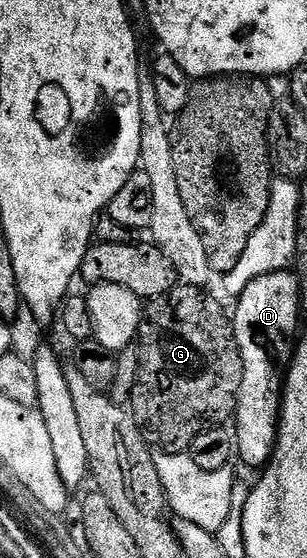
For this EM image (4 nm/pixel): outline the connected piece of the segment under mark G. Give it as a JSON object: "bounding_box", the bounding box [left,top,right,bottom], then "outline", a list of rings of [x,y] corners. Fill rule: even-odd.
{"bounding_box":[128,283,248,453],"outline":[[[179,283],[170,289],[162,297],[155,297],[145,306],[142,315],[142,327],[138,330],[138,340],[136,348],[140,355],[140,371],[138,372],[138,382],[132,391],[128,405],[132,410],[134,417],[142,426],[145,436],[149,438],[159,450],[168,453],[186,453],[196,439],[196,435],[204,435],[204,431],[208,431],[217,425],[225,425],[237,414],[238,411],[238,396],[240,395],[240,387],[244,379],[244,371],[248,367],[246,358],[240,355],[240,347],[238,346],[238,337],[234,334],[234,323],[231,314],[226,313],[226,309],[214,297],[209,297],[206,294],[205,288]]]}

